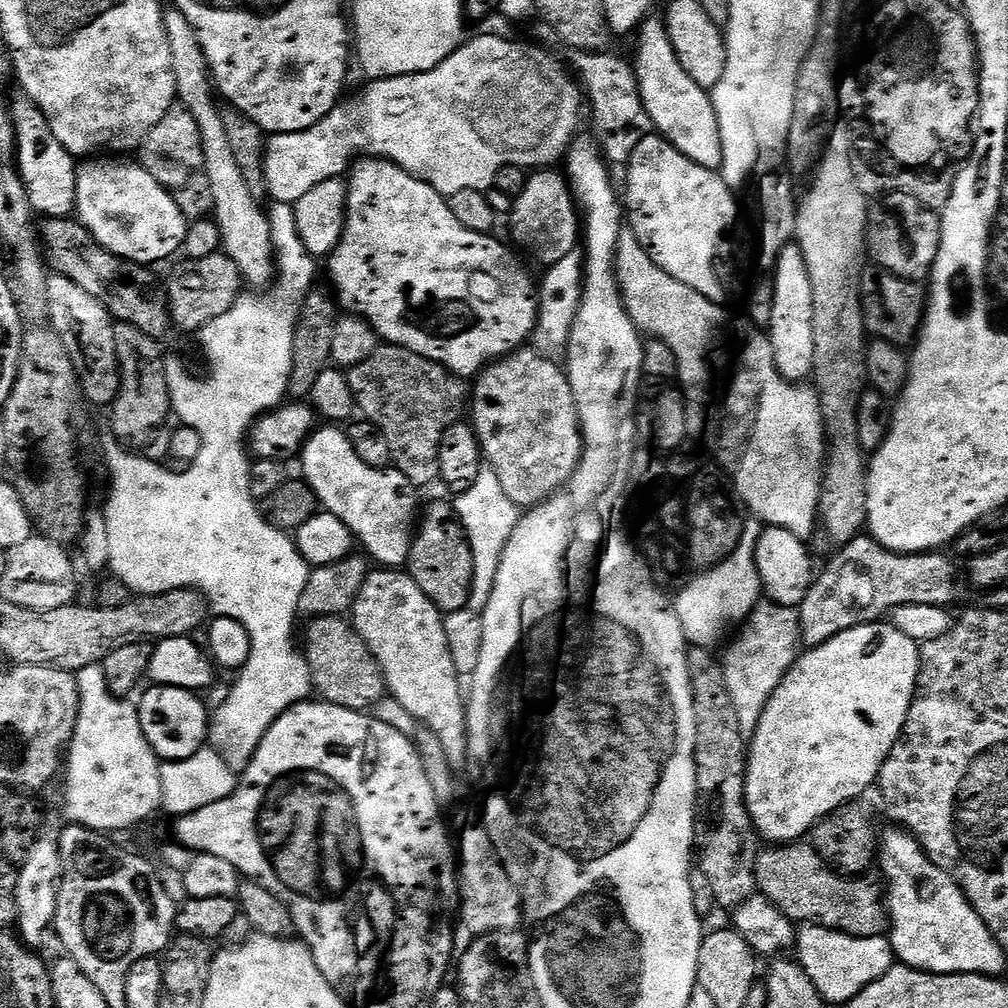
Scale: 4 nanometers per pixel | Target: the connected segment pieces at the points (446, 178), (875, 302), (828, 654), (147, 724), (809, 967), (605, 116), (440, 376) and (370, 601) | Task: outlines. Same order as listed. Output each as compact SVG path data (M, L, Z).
M487 35L476 36L473 40L471 38L465 39L460 47L456 51L451 52L438 66L434 66L425 72L415 72L409 76L395 76L394 78L365 83L364 92L358 93L353 100L341 99L336 107L331 108L317 124L310 126L306 130L278 132L269 135L266 140L264 163L262 165L262 180L268 183L269 194L280 204L288 204L287 206L295 205L296 200L302 198L302 194L306 194L306 190L312 190L314 186L326 180L343 177L353 163L351 160L355 152L364 152L360 154L367 154L369 157L381 160L389 160L390 163L400 169L401 173L412 176L421 184L429 184L432 191L439 192L441 197L444 198L453 196L458 190L484 192L491 189L494 174L499 168L507 164L513 164L515 168L523 168L525 170L544 170L549 166L555 165L552 163L559 156L561 159L565 155L566 149L570 144L570 137L573 135L571 132L580 124L581 85L574 82L573 77L567 71L565 71L566 73L560 72L559 66L542 49L535 48L532 44L523 44L520 40L512 40L513 38L508 36Z
M875 270L865 271L858 280L860 311L864 317L864 326L872 332L877 341L897 346L911 345L920 331L920 325L926 311L926 292L917 281L903 280L892 272Z
M873 622L860 624L856 628L846 630L834 638L830 638L822 646L809 648L803 654L797 655L794 665L782 678L780 685L769 696L765 708L758 718L757 728L750 736L746 748L746 767L744 769L744 805L748 807L748 816L752 827L756 829L759 839L769 845L785 845L793 841L803 841L811 833L812 828L824 816L834 810L845 807L849 802L856 802L868 787L875 785L880 779L880 771L890 754L890 750L898 742L908 717L908 711L913 700L918 695L920 679L921 645L914 638L908 638L900 633L890 622Z
M163 686L149 687L149 692L141 700L138 700L140 725L144 736L148 739L149 746L154 749L161 761L173 761L188 759L196 751L205 747L209 739L209 709L204 709L204 704L199 700L195 691L186 688L166 688Z
M804 926L797 931L794 952L797 952L798 963L810 978L820 999L829 1005L847 1005L861 990L870 986L870 982L882 978L882 974L890 971L894 963L892 945L883 935L852 937L835 932L834 929L815 926Z
M573 51L570 56L573 68L571 71L578 77L586 93L587 103L588 100L592 103L591 135L596 147L605 157L617 156L620 162L624 162L632 155L634 146L638 146L641 138L651 133L654 127L640 100L633 67L628 60L626 62L610 51Z
M379 345L368 358L358 363L346 374L346 381L354 395L356 408L363 419L375 425L387 444L389 459L395 469L402 471L417 487L437 479L435 468L439 463L441 436L451 424L452 398L451 375L437 361L426 359L421 353L406 350L400 345Z
M372 570L369 571L364 585L358 590L356 600L350 609L350 623L358 635L364 639L368 649L384 676L387 695L398 702L404 714L413 716L417 725L431 730L442 741L468 739L468 713L466 696L460 693L461 677L457 675L450 648L447 646L444 616L415 584L404 570Z

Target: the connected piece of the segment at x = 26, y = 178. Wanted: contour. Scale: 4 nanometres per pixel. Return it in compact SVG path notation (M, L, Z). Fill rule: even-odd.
M20 94L10 104L12 127L16 137L14 149L18 161L20 179L28 192L28 201L33 213L44 218L68 218L76 207L76 170L77 161L64 149L62 142L54 138L48 120L40 113L40 108L28 96Z

